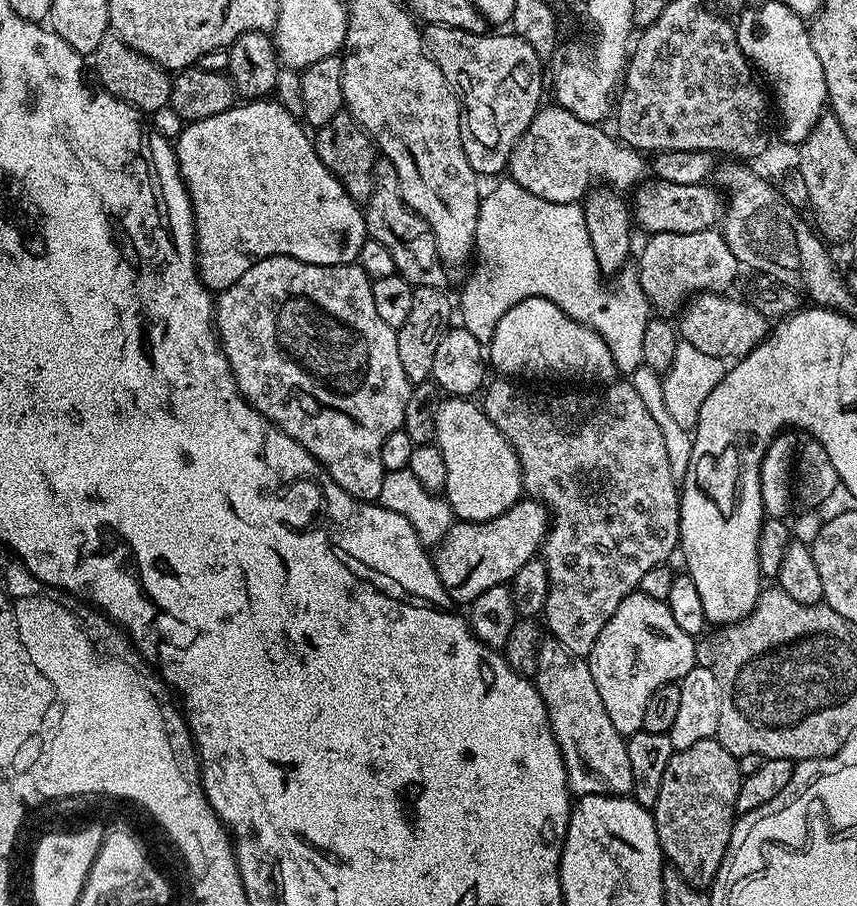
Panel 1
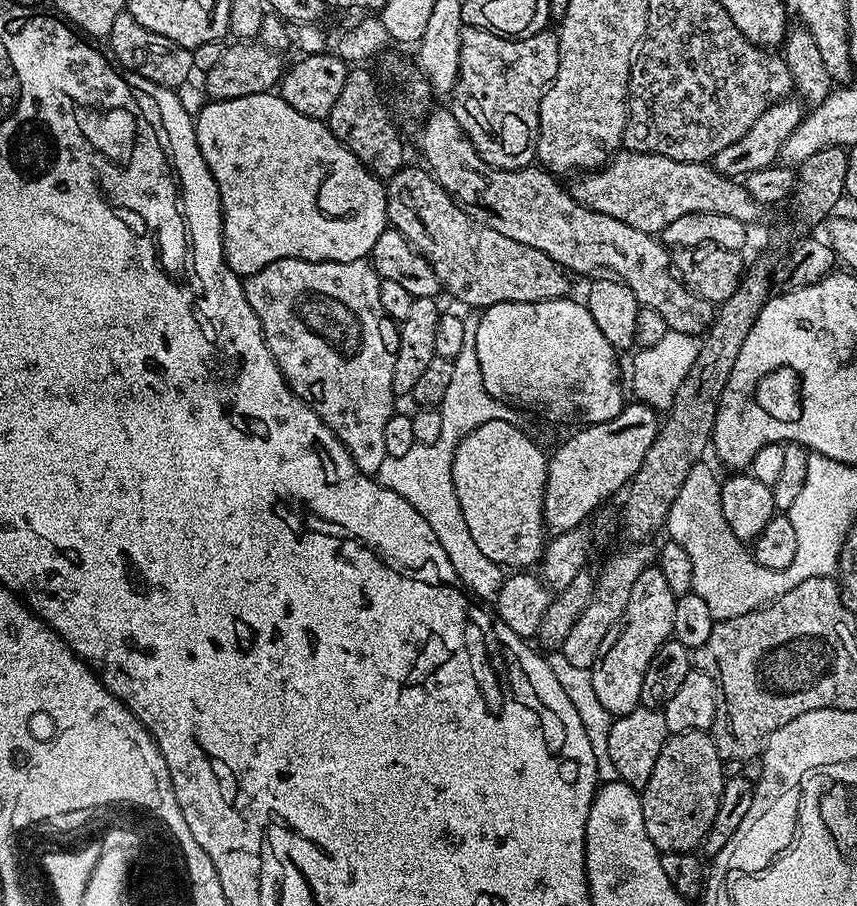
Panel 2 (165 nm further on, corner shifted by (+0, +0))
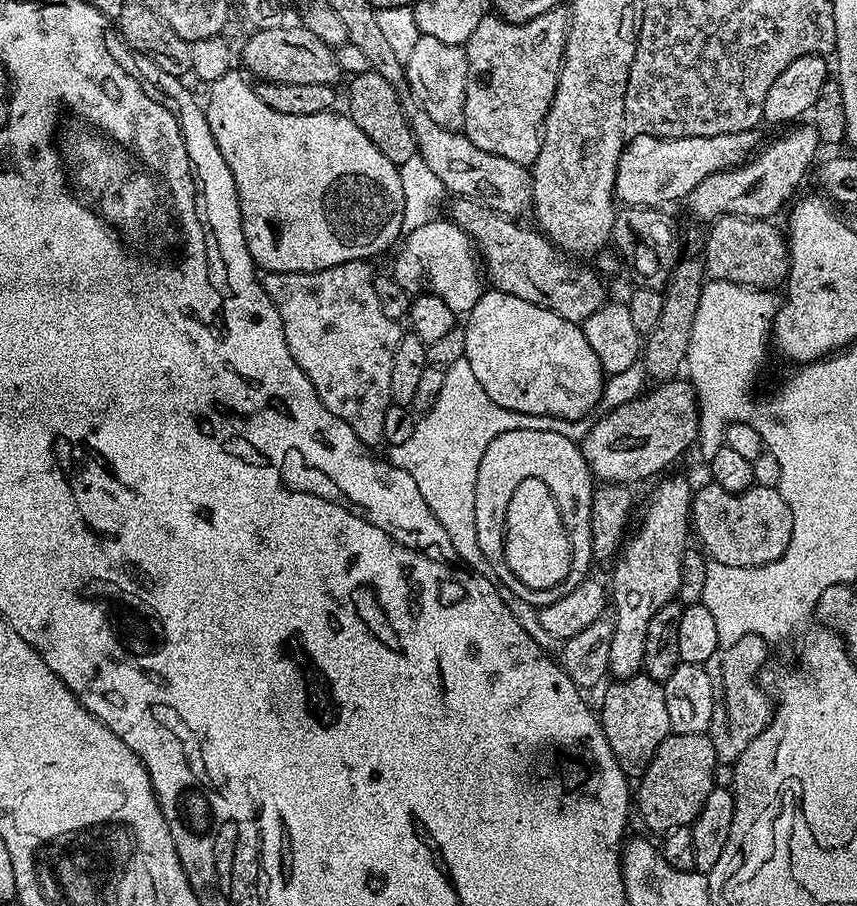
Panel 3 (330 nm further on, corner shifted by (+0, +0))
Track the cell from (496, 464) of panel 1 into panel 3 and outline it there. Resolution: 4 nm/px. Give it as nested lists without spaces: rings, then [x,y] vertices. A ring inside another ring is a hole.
[[[506,430],[486,446],[482,462],[478,462],[478,482],[474,486],[474,522],[478,533],[478,546],[486,554],[486,562],[492,567],[491,575],[527,604],[535,604],[537,609],[546,607],[562,595],[560,588],[534,590],[518,578],[506,566],[506,510],[518,482],[526,478],[542,478],[554,494],[566,526],[566,538],[570,538],[570,554],[573,561],[588,560],[594,556],[592,534],[592,501],[594,499],[594,477],[588,469],[583,447],[577,441],[550,430]]]

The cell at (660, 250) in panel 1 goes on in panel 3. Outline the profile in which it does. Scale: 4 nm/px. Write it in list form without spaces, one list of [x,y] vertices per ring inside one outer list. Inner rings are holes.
[[[804,123],[781,131],[784,133],[777,140],[770,141],[765,148],[763,145],[747,162],[727,172],[715,172],[710,178],[702,178],[686,198],[689,210],[703,222],[717,220],[719,216],[745,216],[751,220],[775,217],[775,212],[797,195],[796,187],[803,182],[807,172],[809,175],[818,160],[816,151],[822,148],[815,123]]]

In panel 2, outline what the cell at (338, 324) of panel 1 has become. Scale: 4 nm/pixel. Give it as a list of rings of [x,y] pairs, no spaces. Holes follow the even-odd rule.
[[[282,258],[278,262],[270,262],[270,266],[258,270],[258,274],[249,276],[243,281],[246,302],[250,302],[250,310],[254,310],[254,314],[262,326],[266,346],[270,350],[274,362],[280,367],[280,373],[284,375],[284,380],[290,386],[290,390],[303,404],[309,404],[318,414],[318,418],[322,418],[322,422],[339,438],[342,446],[346,446],[346,450],[350,454],[350,458],[354,458],[358,470],[369,474],[375,474],[378,466],[382,466],[382,462],[388,456],[386,454],[385,431],[386,422],[394,414],[392,387],[394,386],[394,362],[396,361],[398,338],[400,337],[397,325],[386,314],[386,310],[382,310],[380,282],[380,276],[374,271],[367,259],[343,264],[329,260],[310,262],[309,260],[295,260],[294,258]]]

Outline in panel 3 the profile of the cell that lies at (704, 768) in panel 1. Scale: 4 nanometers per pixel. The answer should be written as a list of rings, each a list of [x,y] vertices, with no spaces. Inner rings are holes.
[[[703,732],[670,734],[665,738],[644,775],[639,777],[640,789],[634,792],[634,804],[640,807],[645,826],[652,832],[663,834],[692,825],[706,803],[706,794],[710,794],[714,787],[712,780],[717,763],[712,739]]]

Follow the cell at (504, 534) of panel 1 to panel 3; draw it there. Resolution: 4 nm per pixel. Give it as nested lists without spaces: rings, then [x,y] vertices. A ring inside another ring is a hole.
[[[687,378],[666,380],[655,385],[653,392],[645,391],[635,399],[617,408],[609,408],[597,424],[589,427],[582,441],[584,457],[593,477],[600,482],[615,482],[617,484],[635,485],[635,480],[648,480],[659,477],[692,443],[700,432],[700,401],[692,389],[692,382]]]

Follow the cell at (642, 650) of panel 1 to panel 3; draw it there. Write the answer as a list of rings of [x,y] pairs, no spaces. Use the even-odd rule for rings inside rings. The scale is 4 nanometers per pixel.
[[[667,476],[655,481],[656,489],[648,500],[644,521],[636,533],[633,531],[627,537],[612,572],[610,608],[616,611],[616,616],[614,634],[610,638],[608,670],[616,680],[641,675],[650,618],[666,603],[677,599],[678,582],[682,578],[682,554],[690,544],[690,487],[684,476]]]

